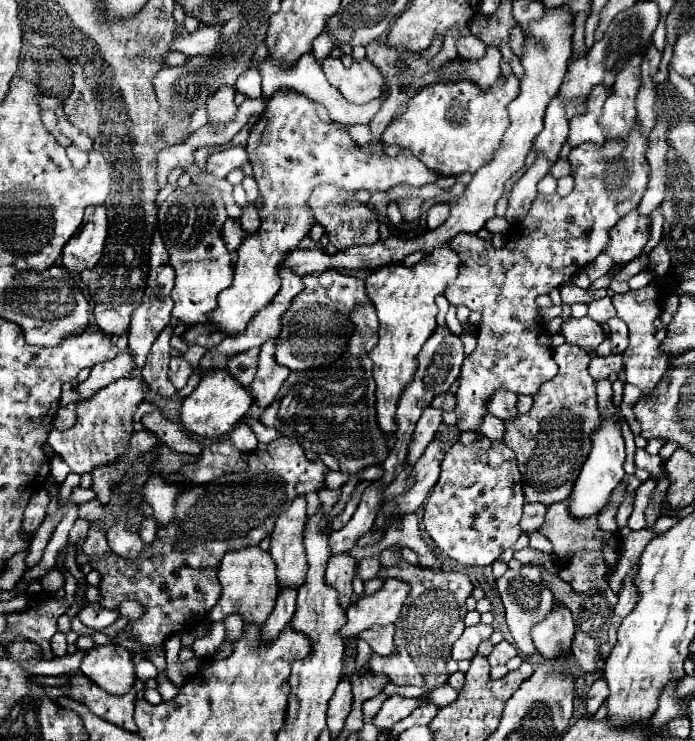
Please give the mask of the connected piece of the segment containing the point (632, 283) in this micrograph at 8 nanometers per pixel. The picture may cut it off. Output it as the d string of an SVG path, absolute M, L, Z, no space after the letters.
M644 269L637 275L631 277L628 280L628 284L629 284L630 289L638 290L648 285L648 283L650 283L650 281L652 280L653 280L653 276L651 272L650 271L648 272L647 269Z

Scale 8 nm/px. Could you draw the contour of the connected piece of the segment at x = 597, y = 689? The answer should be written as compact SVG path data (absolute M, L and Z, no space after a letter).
M600 677L598 681L594 681L594 685L590 687L588 691L588 697L586 697L586 709L588 713L596 713L600 709L600 705L606 701L608 697L608 683L604 677Z

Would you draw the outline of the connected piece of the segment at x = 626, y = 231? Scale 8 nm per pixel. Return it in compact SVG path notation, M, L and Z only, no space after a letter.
M630 211L614 229L610 231L610 243L604 249L612 257L614 263L628 263L638 257L650 239L648 219L638 215L638 211Z

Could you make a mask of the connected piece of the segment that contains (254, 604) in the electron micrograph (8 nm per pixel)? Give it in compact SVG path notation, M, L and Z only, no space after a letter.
M246 547L244 551L226 553L218 569L218 581L222 585L222 595L208 613L210 621L222 621L230 613L240 613L248 623L264 623L268 619L278 595L276 565L268 551L262 551L260 547Z

